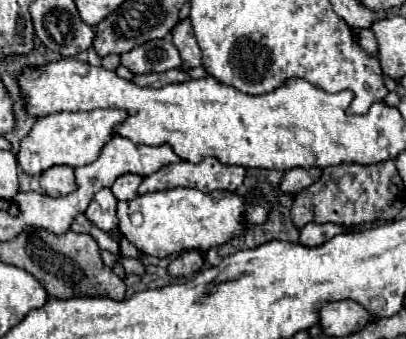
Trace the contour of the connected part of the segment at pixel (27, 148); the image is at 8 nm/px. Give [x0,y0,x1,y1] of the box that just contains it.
[18,108,128,174]

